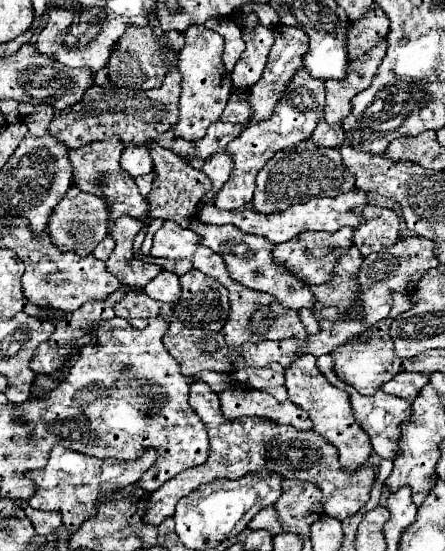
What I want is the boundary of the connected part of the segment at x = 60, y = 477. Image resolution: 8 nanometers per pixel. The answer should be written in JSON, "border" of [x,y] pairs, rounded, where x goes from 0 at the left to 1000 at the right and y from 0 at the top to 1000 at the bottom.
{"border":[[[121,809],[112,820],[108,846],[85,857],[63,857],[63,868],[85,878],[85,893],[72,900],[67,918],[85,926],[130,926],[139,933],[139,947],[153,969],[166,969],[184,947],[193,947],[216,933],[216,918],[225,904],[238,907],[265,886],[283,886],[288,878],[310,875],[315,864],[342,846],[342,835],[351,835],[351,820],[342,820],[342,813],[333,813],[333,820],[315,828],[315,835],[270,838],[243,831],[225,835],[225,831],[189,828],[144,809]]]}

